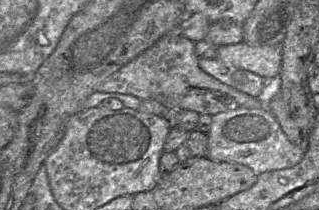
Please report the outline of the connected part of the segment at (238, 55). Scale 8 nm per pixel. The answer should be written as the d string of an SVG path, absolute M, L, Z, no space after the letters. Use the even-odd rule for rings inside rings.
M245 42L219 46L216 59L240 69L251 71L266 81L279 78L282 52L281 46L253 46Z

